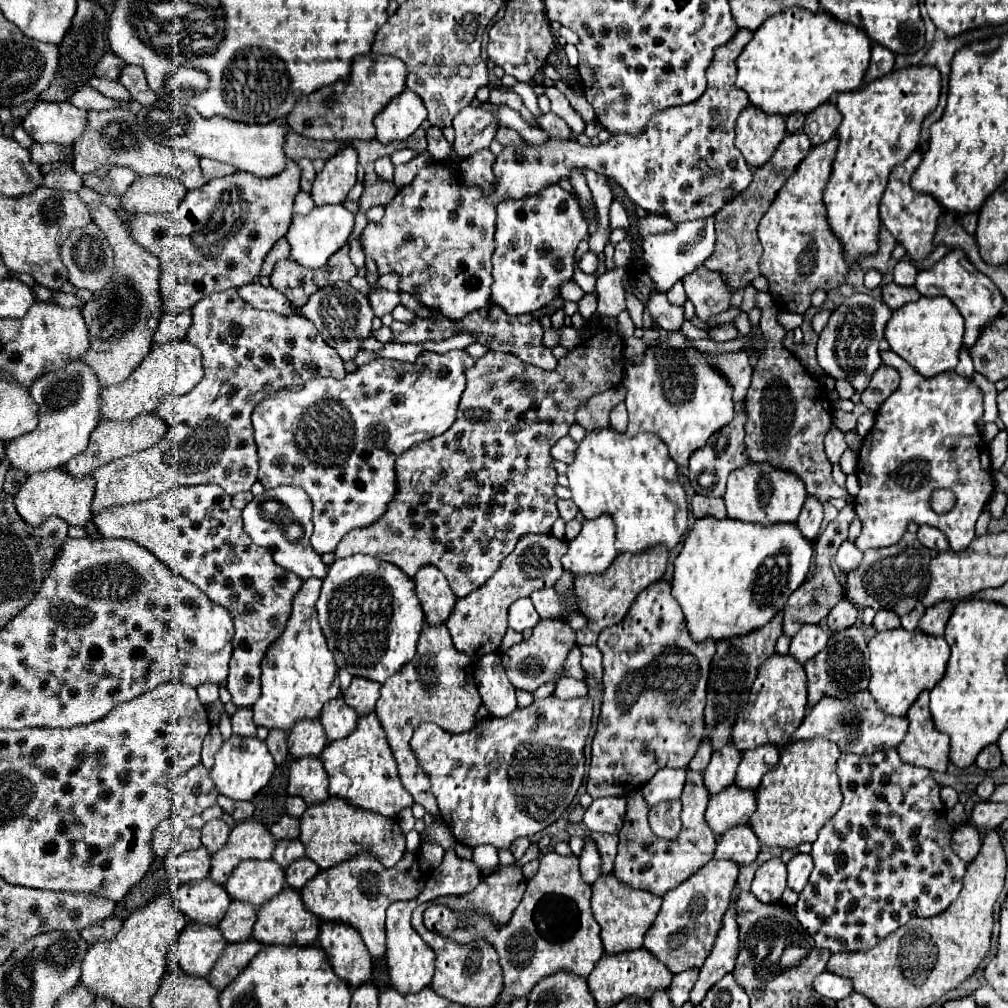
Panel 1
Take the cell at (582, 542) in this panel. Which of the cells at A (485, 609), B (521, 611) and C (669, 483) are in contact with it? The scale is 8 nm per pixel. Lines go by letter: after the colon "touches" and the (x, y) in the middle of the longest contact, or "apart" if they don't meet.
A: touches (563, 556)
B: apart
C: touches (612, 524)

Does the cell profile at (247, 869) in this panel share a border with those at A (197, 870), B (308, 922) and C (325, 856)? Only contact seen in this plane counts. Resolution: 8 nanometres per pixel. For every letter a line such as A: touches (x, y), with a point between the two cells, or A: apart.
A: apart
B: touches (271, 898)
C: apart

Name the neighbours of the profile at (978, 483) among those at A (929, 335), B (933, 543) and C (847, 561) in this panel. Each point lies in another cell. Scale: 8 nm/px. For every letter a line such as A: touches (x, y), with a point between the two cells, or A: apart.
A: touches (916, 369)
B: touches (940, 530)
C: touches (858, 547)

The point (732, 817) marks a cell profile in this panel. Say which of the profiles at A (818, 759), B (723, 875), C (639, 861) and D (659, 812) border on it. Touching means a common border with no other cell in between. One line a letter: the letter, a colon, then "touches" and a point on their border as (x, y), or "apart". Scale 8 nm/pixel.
A: touches (756, 805)
B: apart
C: touches (707, 821)
D: apart

